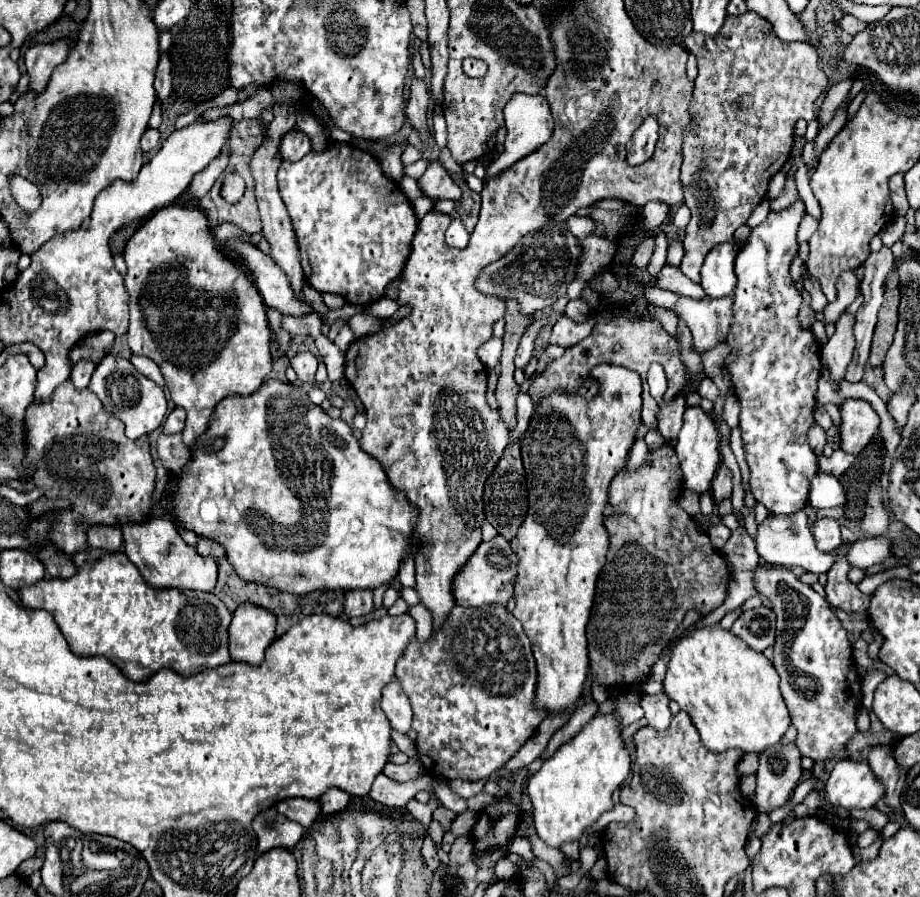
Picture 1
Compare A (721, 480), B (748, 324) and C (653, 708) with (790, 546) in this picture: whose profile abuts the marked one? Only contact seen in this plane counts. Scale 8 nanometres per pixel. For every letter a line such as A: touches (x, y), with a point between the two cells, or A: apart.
A: apart
B: touches (786, 514)
C: apart

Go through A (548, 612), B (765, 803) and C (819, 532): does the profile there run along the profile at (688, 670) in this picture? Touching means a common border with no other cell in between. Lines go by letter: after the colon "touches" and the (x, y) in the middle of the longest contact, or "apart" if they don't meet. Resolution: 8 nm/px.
A: apart
B: touches (768, 746)
C: apart

